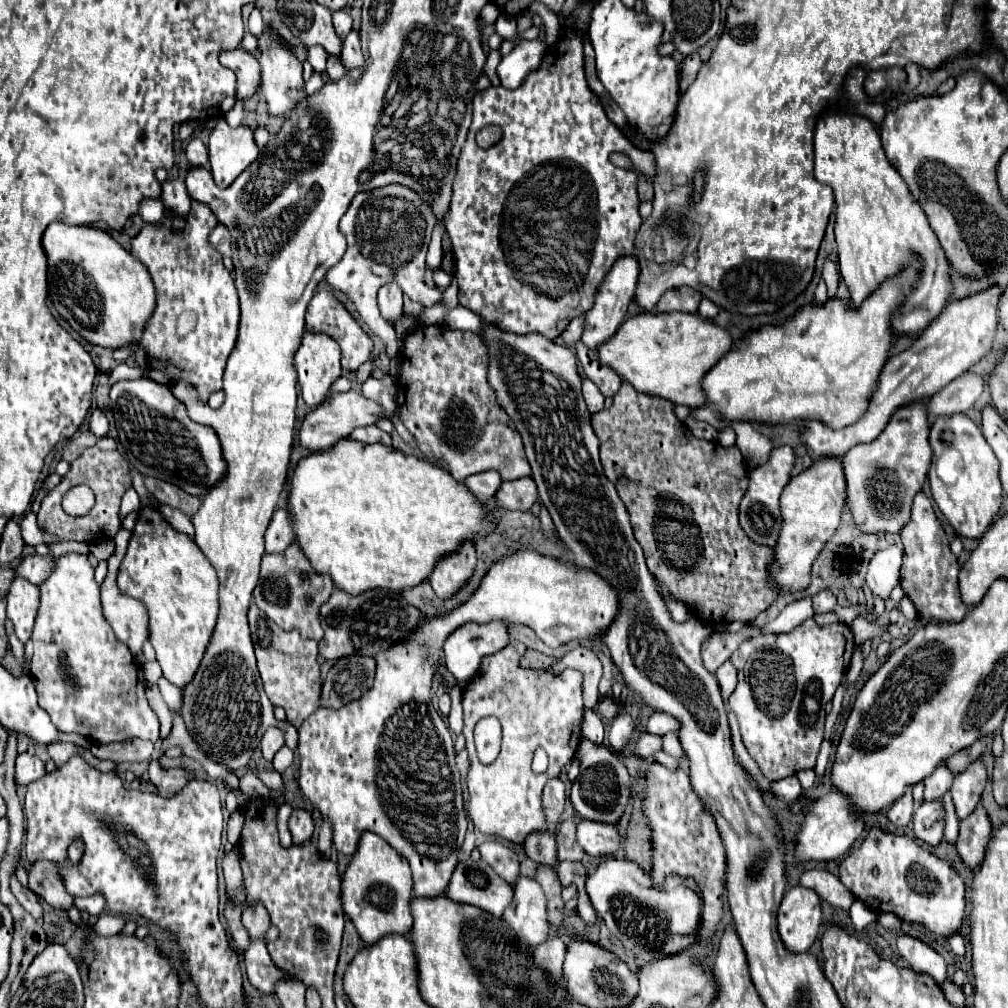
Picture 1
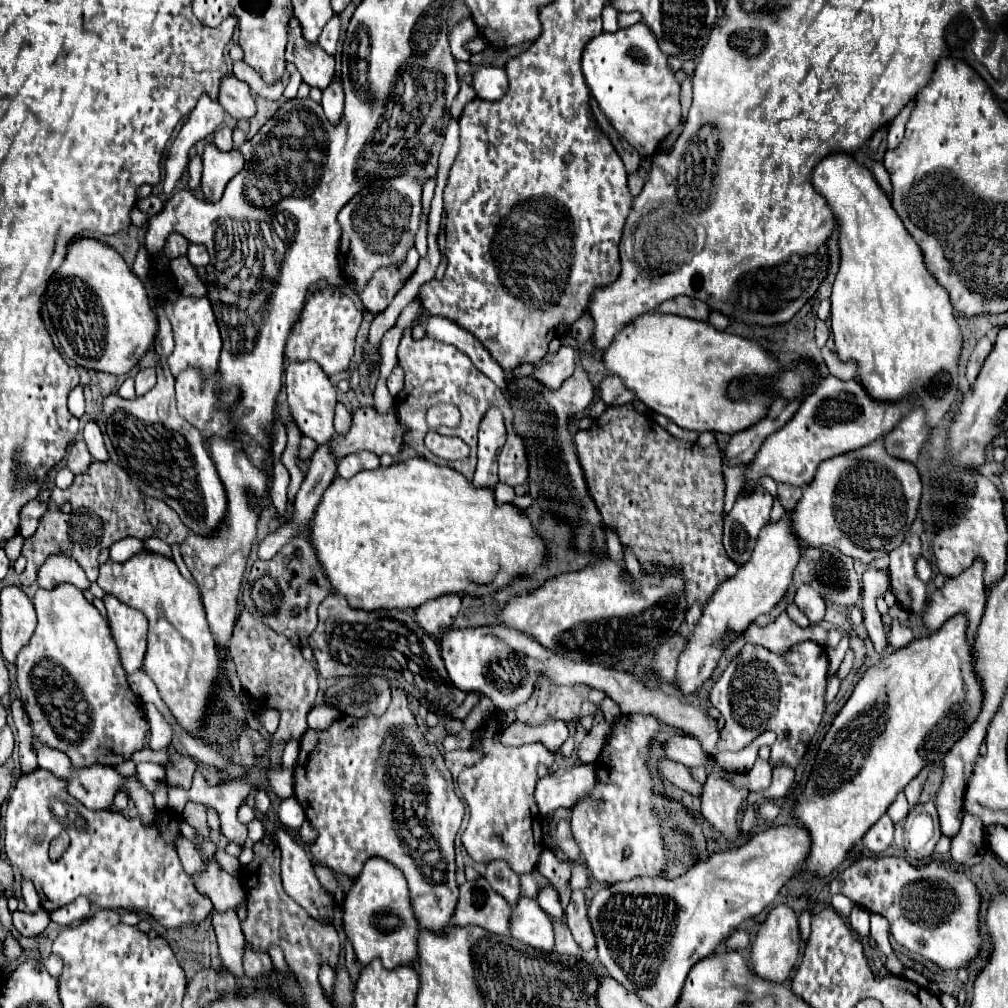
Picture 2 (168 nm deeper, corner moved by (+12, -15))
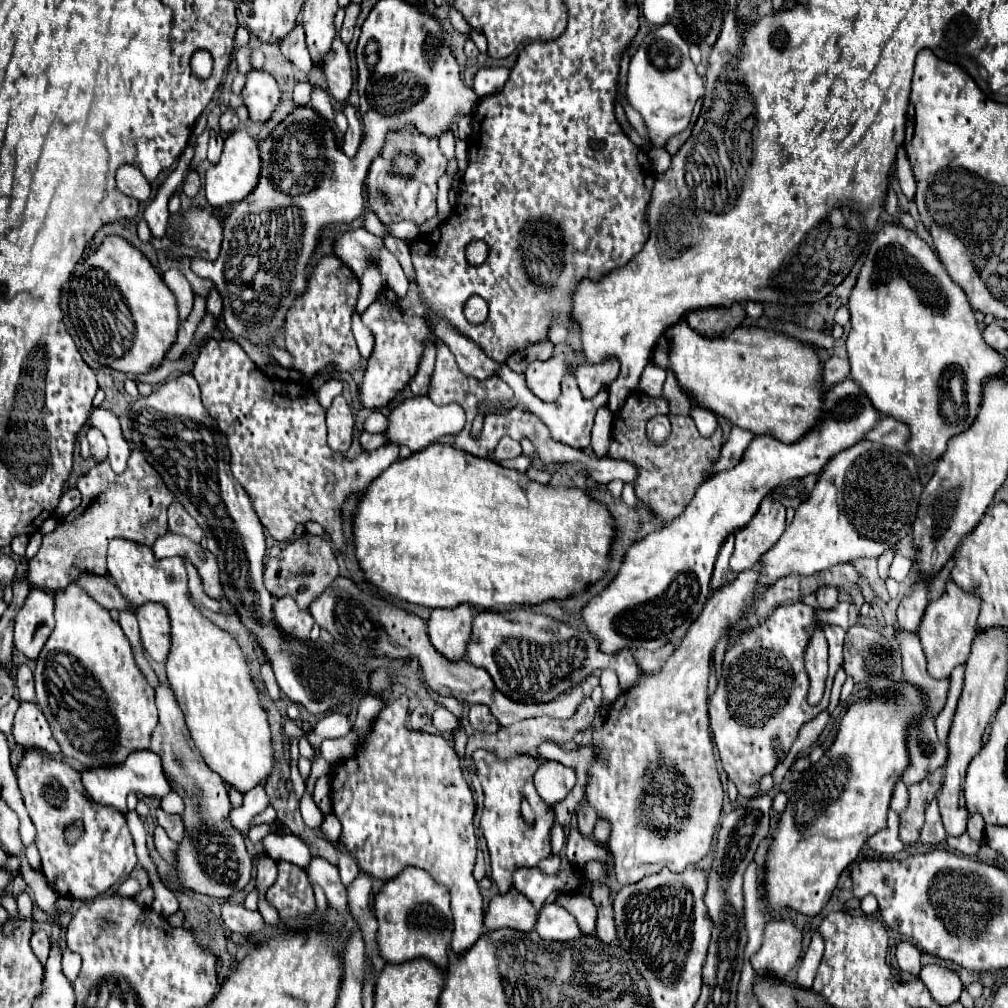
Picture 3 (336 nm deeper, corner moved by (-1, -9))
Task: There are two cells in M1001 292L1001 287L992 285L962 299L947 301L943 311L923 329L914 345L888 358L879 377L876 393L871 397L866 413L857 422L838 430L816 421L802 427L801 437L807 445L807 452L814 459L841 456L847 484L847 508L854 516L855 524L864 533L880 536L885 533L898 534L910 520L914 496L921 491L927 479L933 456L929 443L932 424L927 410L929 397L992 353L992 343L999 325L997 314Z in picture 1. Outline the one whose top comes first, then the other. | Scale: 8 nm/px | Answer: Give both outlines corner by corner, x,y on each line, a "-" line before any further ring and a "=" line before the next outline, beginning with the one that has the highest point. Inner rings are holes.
992,285
962,299
947,301
943,311
923,329
914,345
888,358
879,377
876,393
871,397
870,405
861,419
838,430
816,421
802,427
801,437
807,445
809,455
814,459
844,456
854,445
874,441
898,407
913,401
929,400
929,397
941,391
947,383
957,379
991,354
999,325
997,314
1001,292
1001,287
=
920,400
898,407
874,441
858,443
841,456
847,484
847,508
855,524
866,534
898,534
910,520
914,496
927,479
933,456
929,443
932,423
927,405
929,400

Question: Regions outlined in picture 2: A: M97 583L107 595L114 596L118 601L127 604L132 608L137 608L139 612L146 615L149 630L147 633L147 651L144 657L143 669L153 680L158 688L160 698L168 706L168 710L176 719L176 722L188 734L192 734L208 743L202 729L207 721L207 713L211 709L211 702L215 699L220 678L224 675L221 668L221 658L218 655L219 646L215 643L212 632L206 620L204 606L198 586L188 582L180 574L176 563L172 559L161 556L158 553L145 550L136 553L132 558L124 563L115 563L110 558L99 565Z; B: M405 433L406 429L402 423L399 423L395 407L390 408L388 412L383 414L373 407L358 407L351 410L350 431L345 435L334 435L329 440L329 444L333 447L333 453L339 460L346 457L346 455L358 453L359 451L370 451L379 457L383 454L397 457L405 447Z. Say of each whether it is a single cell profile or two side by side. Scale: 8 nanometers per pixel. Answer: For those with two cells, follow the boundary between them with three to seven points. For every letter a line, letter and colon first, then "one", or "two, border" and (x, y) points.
A: one
B: one

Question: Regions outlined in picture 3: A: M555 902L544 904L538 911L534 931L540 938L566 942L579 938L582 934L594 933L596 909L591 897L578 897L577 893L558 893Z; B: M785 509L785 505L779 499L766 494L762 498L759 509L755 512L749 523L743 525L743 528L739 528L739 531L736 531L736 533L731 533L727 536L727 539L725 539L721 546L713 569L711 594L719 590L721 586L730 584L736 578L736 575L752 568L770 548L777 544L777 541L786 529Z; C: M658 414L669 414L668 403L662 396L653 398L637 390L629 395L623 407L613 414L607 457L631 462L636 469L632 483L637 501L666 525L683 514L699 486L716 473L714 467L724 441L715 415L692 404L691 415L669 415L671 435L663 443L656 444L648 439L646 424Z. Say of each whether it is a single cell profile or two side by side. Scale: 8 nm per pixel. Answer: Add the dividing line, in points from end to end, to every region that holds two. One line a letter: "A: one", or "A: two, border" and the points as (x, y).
A: two, border (554, 902), (562, 906), (570, 914), (582, 933)
B: two, border (734, 533), (733, 550), (728, 565), (736, 574)
C: two, border (690, 415), (690, 418), (704, 436), (709, 436), (718, 426)

